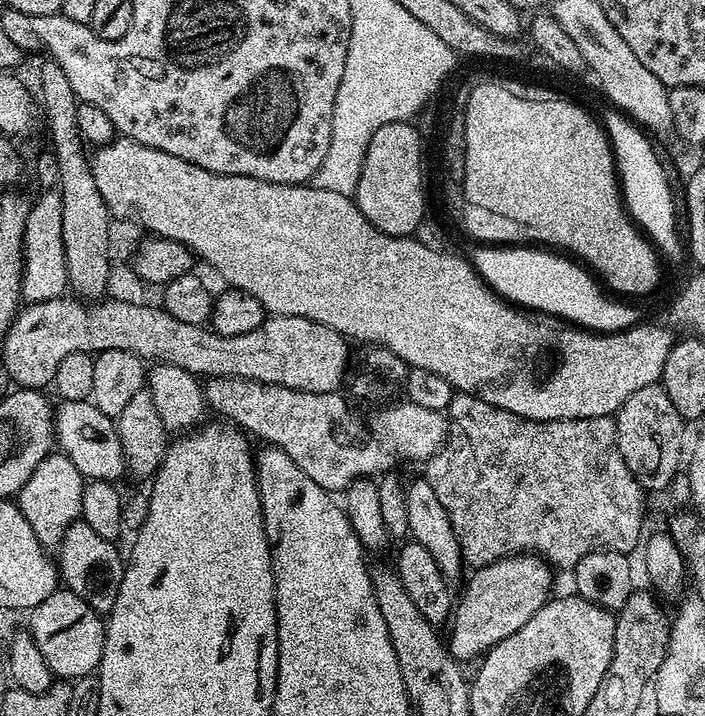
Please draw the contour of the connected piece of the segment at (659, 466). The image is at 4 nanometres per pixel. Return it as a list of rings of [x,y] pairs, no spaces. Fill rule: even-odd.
[[[657,382],[634,390],[620,409],[614,413],[618,450],[630,470],[630,474],[639,482],[645,493],[660,492],[672,484],[676,471],[681,471],[680,455],[685,455],[684,428],[686,421],[674,410],[670,394],[666,394],[663,384]]]

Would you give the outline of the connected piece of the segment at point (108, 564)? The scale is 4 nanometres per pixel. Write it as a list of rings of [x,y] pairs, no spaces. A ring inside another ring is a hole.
[[[79,520],[67,528],[56,552],[56,562],[63,585],[101,614],[112,611],[124,577],[124,558],[116,547],[118,546],[113,541],[99,537],[90,526]]]

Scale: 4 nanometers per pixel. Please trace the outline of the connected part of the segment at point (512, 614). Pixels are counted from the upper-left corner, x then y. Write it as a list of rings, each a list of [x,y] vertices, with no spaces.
[[[535,554],[507,556],[498,562],[486,565],[484,568],[475,569],[471,574],[473,576],[469,578],[468,585],[464,588],[464,597],[461,600],[459,597],[455,601],[454,611],[450,619],[452,633],[446,636],[448,650],[457,662],[465,662],[464,660],[472,659],[475,661],[477,657],[487,652],[489,648],[493,648],[495,644],[502,642],[502,638],[510,638],[510,634],[522,630],[522,626],[526,626],[526,622],[530,622],[530,618],[534,618],[534,614],[538,614],[540,607],[548,603],[553,595],[553,569],[548,561],[541,560]]]

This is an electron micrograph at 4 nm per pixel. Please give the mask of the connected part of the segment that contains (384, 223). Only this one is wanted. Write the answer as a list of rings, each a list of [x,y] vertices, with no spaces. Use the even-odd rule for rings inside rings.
[[[399,120],[382,126],[382,130],[374,133],[354,193],[360,213],[387,236],[412,236],[416,227],[426,219],[424,148],[420,145],[420,132],[414,125],[407,120]]]

